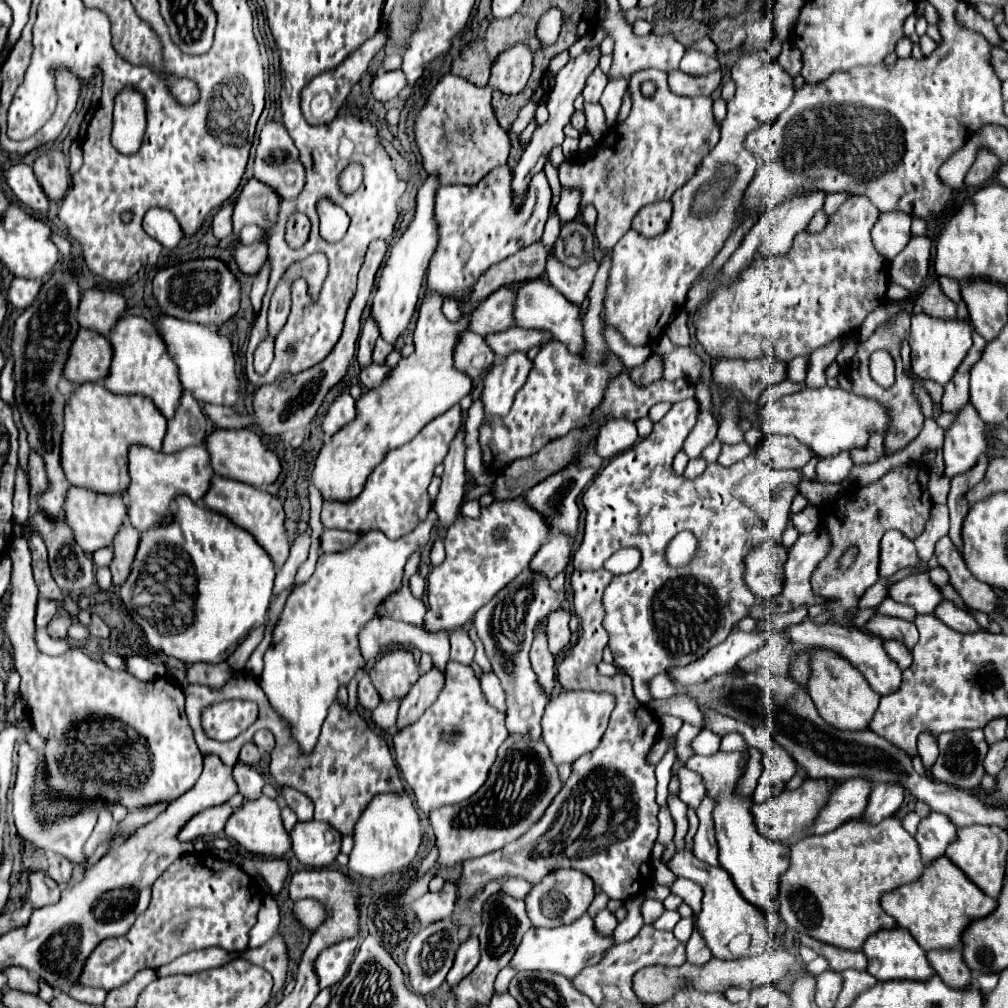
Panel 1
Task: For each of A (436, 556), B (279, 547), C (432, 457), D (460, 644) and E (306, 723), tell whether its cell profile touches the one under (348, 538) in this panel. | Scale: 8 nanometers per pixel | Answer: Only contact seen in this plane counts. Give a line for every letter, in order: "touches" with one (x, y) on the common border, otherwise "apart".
A: apart
B: apart
C: touches (343, 529)
D: apart
E: touches (344, 549)

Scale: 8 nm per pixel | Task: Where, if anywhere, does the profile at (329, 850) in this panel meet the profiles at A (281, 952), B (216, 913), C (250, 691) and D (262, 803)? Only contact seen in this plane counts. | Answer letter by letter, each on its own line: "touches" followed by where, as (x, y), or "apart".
A: apart
B: apart
C: touches (329, 825)
D: touches (290, 840)

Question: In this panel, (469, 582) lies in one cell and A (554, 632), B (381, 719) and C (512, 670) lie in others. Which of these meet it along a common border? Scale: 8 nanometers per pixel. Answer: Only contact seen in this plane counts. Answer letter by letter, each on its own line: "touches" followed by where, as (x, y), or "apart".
A: apart
B: apart
C: touches (498, 591)

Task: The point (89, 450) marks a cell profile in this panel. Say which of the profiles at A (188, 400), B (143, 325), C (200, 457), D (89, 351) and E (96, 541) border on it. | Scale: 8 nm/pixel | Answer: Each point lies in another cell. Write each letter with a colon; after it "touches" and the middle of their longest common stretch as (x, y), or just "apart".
A: touches (164, 434)
B: touches (135, 394)
C: touches (127, 459)
D: touches (91, 381)
E: touches (96, 491)

